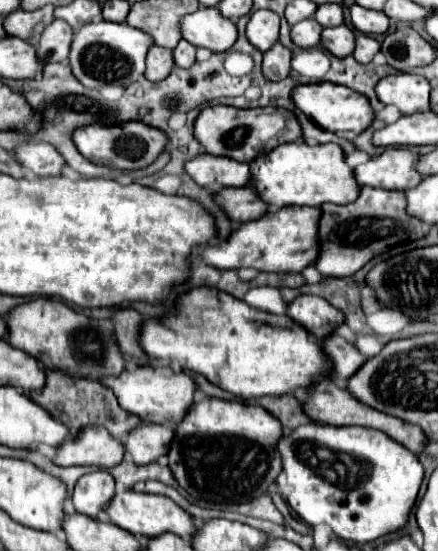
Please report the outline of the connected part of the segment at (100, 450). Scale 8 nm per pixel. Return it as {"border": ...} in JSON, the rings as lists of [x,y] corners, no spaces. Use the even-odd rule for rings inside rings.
{"border":[[[84,428],[76,438],[66,440],[58,446],[58,456],[54,462],[58,466],[100,466],[114,468],[122,462],[126,448],[120,440],[116,440],[106,428]]]}

